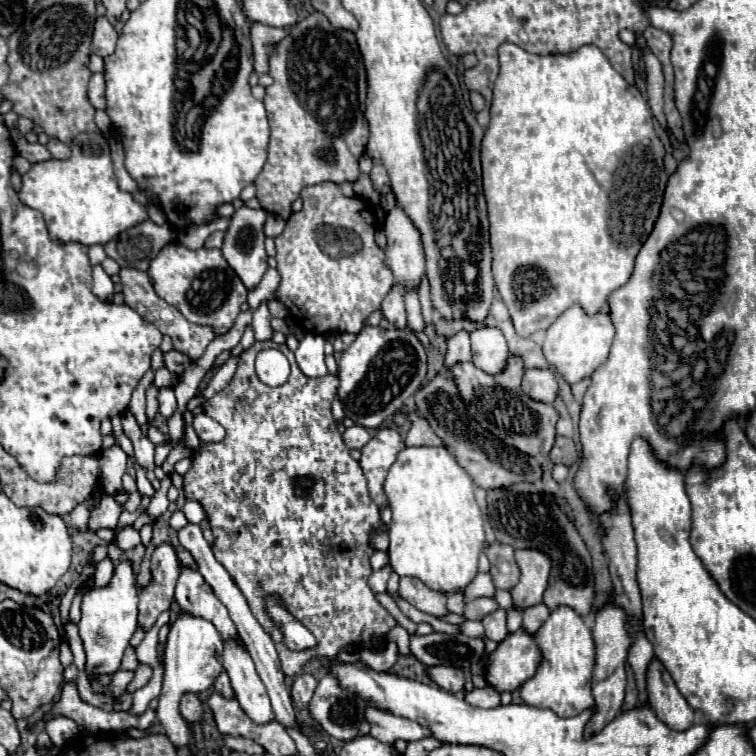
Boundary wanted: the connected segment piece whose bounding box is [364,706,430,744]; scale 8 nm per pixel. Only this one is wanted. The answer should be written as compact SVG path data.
M372 706L366 708L364 718L370 724L370 736L378 738L380 742L388 742L388 744L394 744L396 740L412 742L412 740L430 736L430 732L426 728L422 728L420 724L416 724L408 718L400 718L390 712L372 708Z

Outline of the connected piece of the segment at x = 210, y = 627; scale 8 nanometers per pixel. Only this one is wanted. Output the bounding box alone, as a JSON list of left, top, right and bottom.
[156,614,224,748]

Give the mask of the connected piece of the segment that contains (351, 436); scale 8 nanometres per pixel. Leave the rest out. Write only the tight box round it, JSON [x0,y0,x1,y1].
[342,426,370,448]

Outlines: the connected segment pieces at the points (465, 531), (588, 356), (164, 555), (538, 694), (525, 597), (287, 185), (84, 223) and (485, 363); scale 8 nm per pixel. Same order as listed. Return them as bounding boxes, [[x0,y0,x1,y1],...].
[[384,446,486,594],[542,306,614,386],[138,542,180,630],[520,606,594,716],[510,550,550,610],[254,12,368,220],[20,132,148,246],[470,328,508,374]]

